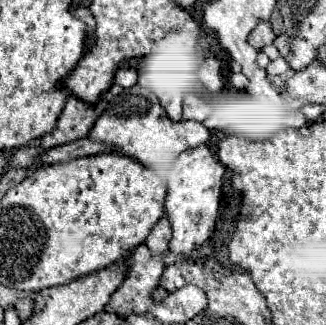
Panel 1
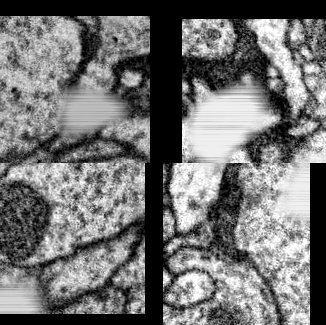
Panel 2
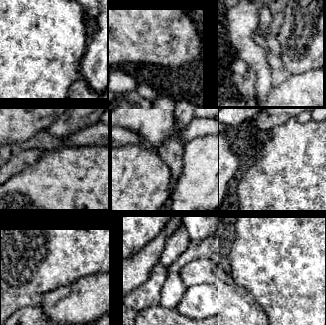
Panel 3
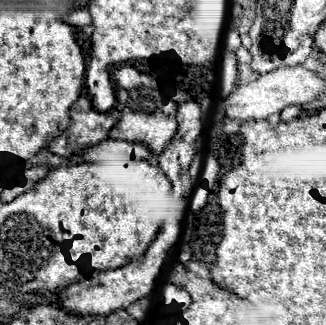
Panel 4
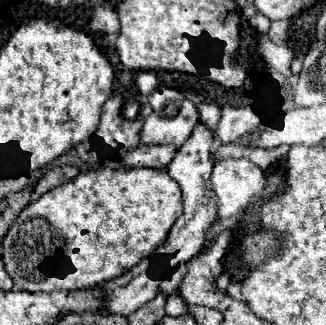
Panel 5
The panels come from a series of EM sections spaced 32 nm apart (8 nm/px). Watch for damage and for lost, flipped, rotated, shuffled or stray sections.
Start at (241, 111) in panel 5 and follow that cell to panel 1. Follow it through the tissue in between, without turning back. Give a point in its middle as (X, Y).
(195, 109)

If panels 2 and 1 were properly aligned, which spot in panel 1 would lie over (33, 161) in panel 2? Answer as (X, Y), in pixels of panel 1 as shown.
(27, 158)

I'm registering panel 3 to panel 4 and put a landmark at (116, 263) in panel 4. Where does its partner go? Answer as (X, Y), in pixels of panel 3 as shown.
(103, 266)

